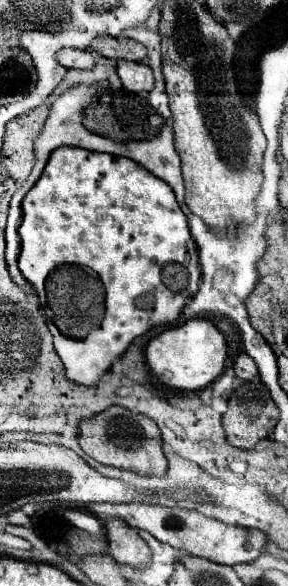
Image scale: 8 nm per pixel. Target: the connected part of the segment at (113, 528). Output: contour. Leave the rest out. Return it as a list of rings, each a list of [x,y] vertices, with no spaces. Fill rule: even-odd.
[[[121,520],[107,522],[107,538],[109,538],[109,554],[119,564],[143,568],[151,562],[151,550],[147,542],[137,534],[137,530],[129,528]]]

